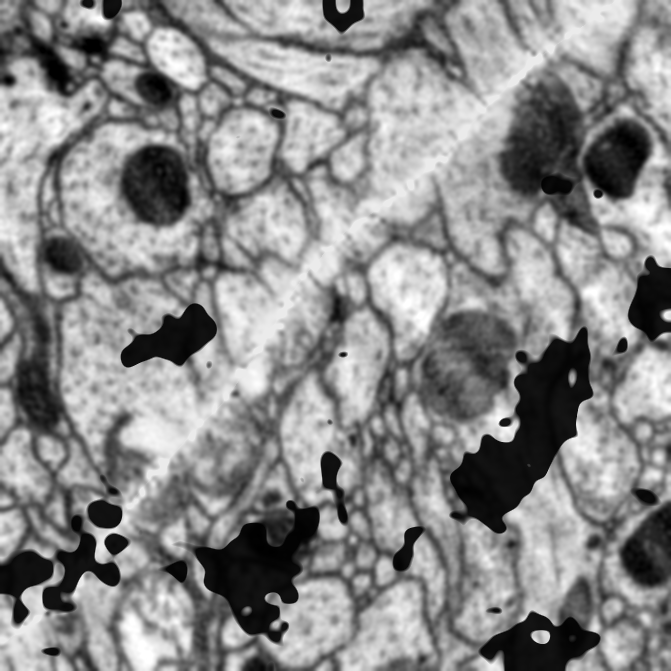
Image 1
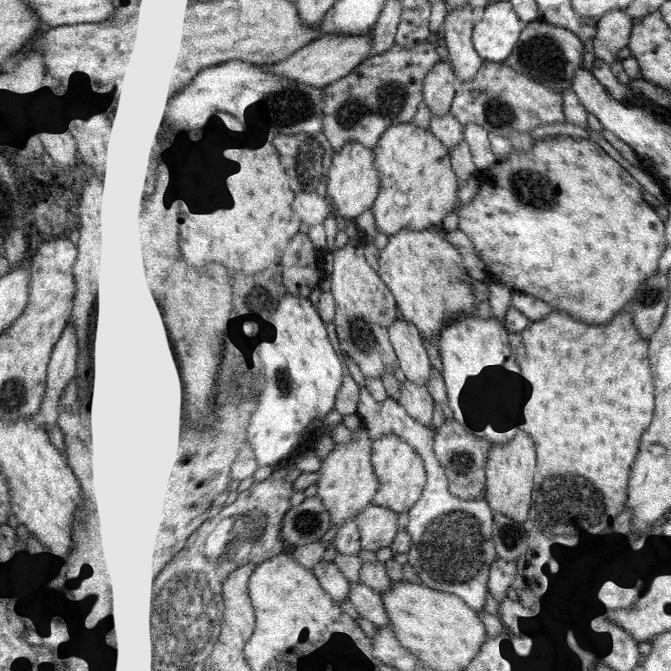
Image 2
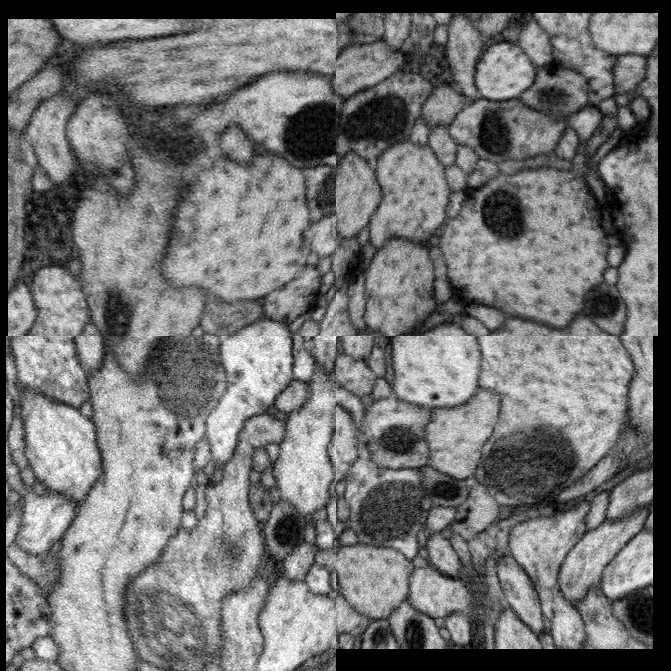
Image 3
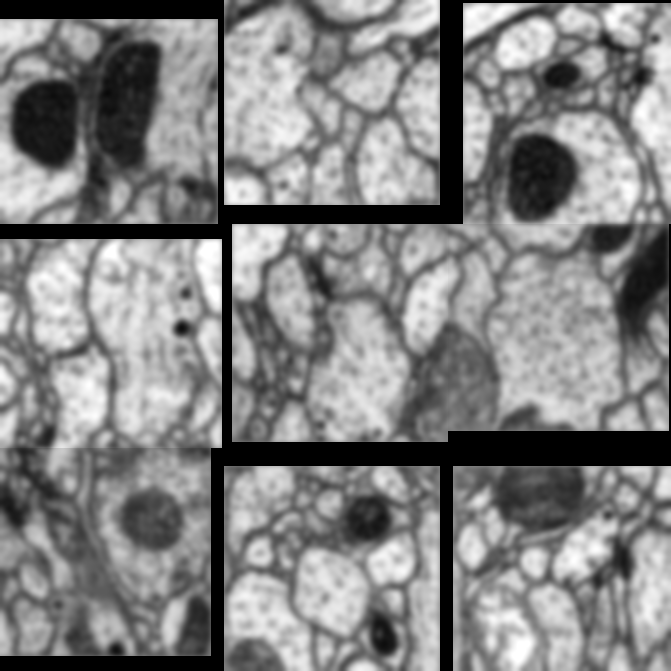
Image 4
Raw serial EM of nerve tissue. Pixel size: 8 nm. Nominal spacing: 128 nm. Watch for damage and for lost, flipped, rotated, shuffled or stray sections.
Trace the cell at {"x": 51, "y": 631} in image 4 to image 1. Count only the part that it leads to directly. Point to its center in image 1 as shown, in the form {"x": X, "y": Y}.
{"x": 621, "y": 643}

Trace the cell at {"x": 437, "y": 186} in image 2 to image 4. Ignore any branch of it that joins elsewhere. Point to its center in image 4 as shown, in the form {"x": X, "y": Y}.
{"x": 433, "y": 102}

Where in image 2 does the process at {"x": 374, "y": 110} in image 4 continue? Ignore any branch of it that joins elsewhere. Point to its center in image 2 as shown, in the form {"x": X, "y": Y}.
{"x": 353, "y": 184}

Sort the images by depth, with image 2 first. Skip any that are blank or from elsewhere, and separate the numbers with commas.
2, 3, 1, 4

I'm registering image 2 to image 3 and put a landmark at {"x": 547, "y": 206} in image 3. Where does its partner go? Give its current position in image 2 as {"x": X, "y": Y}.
{"x": 578, "y": 173}

